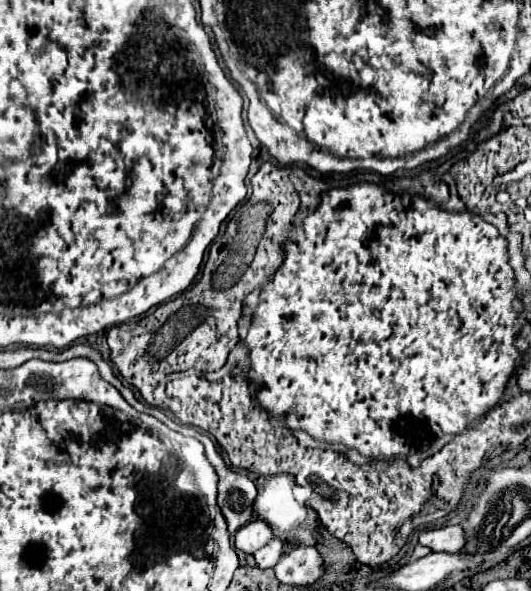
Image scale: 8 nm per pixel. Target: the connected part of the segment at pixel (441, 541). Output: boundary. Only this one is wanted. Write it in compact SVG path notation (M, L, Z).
M443 526L435 530L423 530L419 534L419 544L431 548L431 552L459 552L465 544L461 526Z

